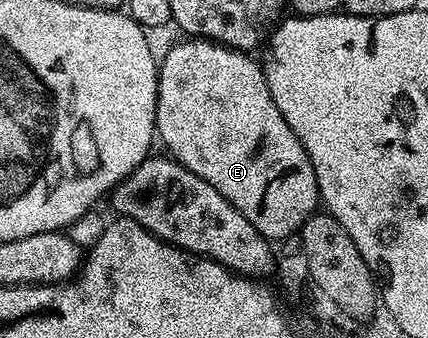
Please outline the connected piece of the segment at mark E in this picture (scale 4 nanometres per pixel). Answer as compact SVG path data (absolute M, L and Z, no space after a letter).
M189 37L186 43L177 43L162 58L157 76L157 130L156 134L165 142L170 156L183 164L195 177L203 177L207 185L215 185L219 193L266 240L285 239L289 234L300 232L310 215L318 210L319 196L315 169L291 125L283 121L279 105L267 89L262 64L253 60L252 54L234 51L210 39Z

